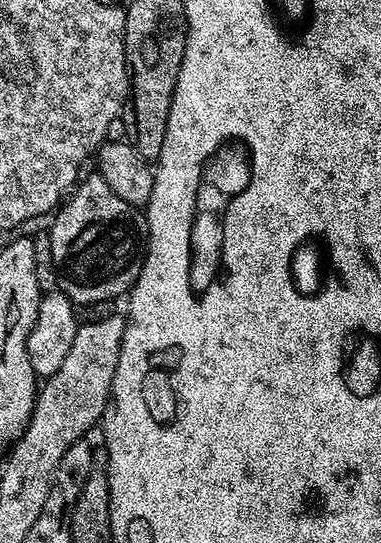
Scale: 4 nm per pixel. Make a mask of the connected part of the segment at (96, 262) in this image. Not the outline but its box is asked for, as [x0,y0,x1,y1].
[49,173,147,305]

